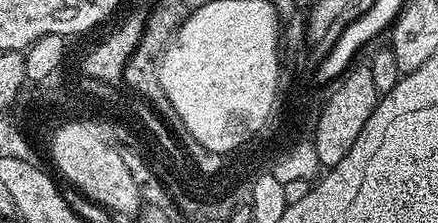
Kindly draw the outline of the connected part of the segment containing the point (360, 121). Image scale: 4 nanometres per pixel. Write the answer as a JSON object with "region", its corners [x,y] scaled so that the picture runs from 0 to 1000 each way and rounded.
{"region":[[[824,283],[817,309],[801,314],[792,336],[788,327],[765,386],[769,404],[740,439],[740,471],[726,520],[726,561],[717,587],[715,695],[721,735],[733,749],[749,749],[783,717],[783,695],[801,677],[811,623],[820,623],[820,587],[838,570],[838,534],[847,534],[865,462],[865,422],[856,368],[847,359],[840,287]]]}

